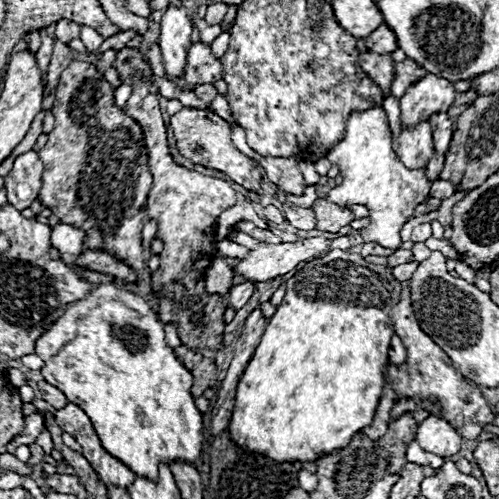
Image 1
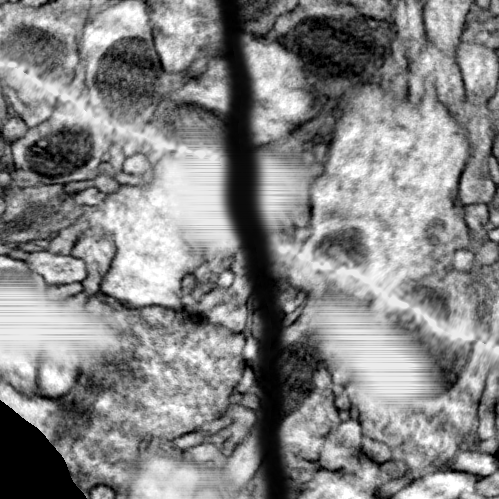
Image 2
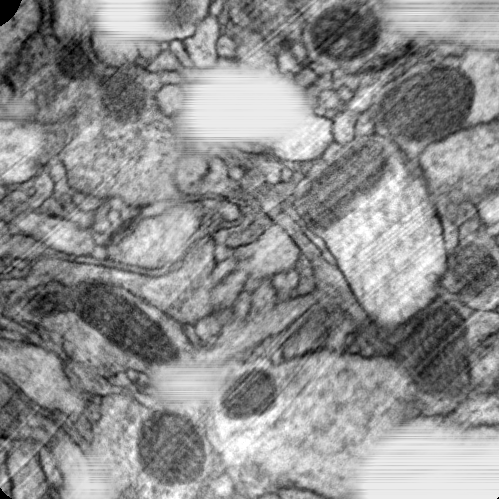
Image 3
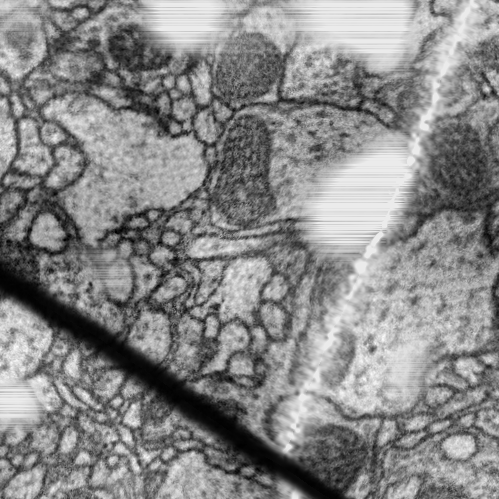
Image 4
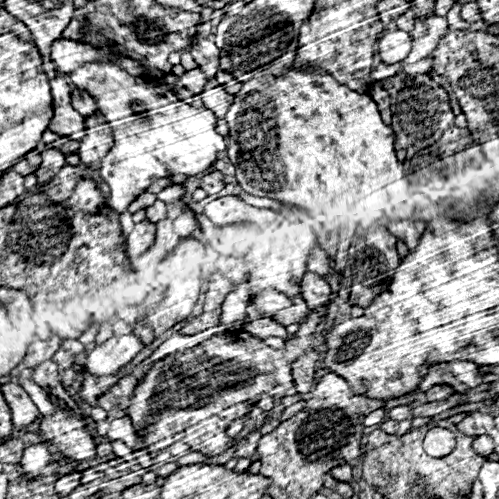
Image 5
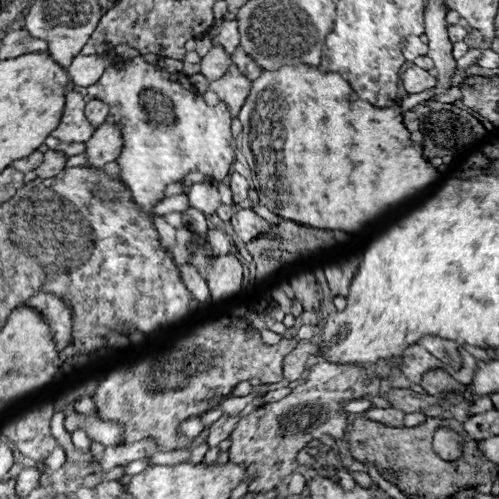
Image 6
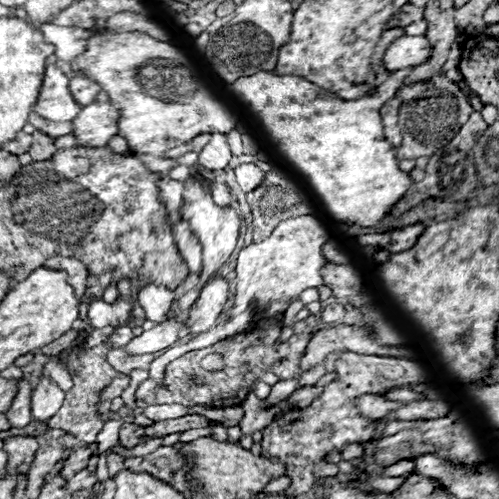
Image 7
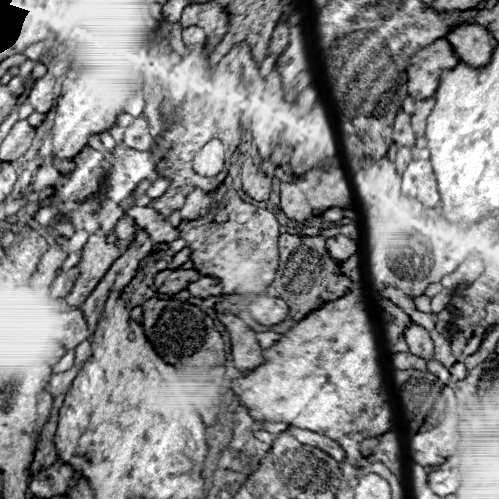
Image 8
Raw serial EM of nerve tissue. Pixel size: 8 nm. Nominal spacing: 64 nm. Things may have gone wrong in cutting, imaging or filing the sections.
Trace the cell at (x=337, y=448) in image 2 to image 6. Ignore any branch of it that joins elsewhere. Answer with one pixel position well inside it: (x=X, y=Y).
(x=223, y=429)

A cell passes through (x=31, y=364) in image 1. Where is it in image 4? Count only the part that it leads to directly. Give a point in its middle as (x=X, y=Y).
(x=389, y=432)

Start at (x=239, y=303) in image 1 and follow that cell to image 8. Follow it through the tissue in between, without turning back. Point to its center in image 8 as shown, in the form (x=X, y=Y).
(x=203, y=287)

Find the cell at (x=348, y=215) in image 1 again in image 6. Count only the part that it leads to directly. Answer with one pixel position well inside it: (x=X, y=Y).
(x=239, y=185)

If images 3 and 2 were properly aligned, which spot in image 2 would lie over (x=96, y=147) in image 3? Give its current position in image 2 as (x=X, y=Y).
(x=173, y=403)

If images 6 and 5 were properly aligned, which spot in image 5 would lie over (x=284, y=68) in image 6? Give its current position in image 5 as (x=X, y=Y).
(x=263, y=73)

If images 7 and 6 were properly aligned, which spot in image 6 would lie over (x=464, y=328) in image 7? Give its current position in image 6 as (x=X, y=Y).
(x=480, y=264)

